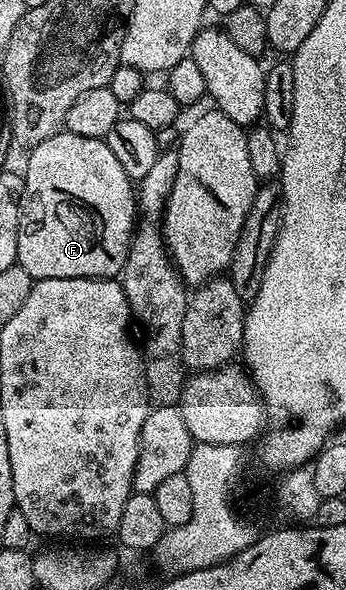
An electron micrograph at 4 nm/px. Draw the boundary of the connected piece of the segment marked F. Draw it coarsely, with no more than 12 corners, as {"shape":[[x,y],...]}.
{"shape":[[102,138],[30,147],[17,264],[122,275],[133,180]]}

